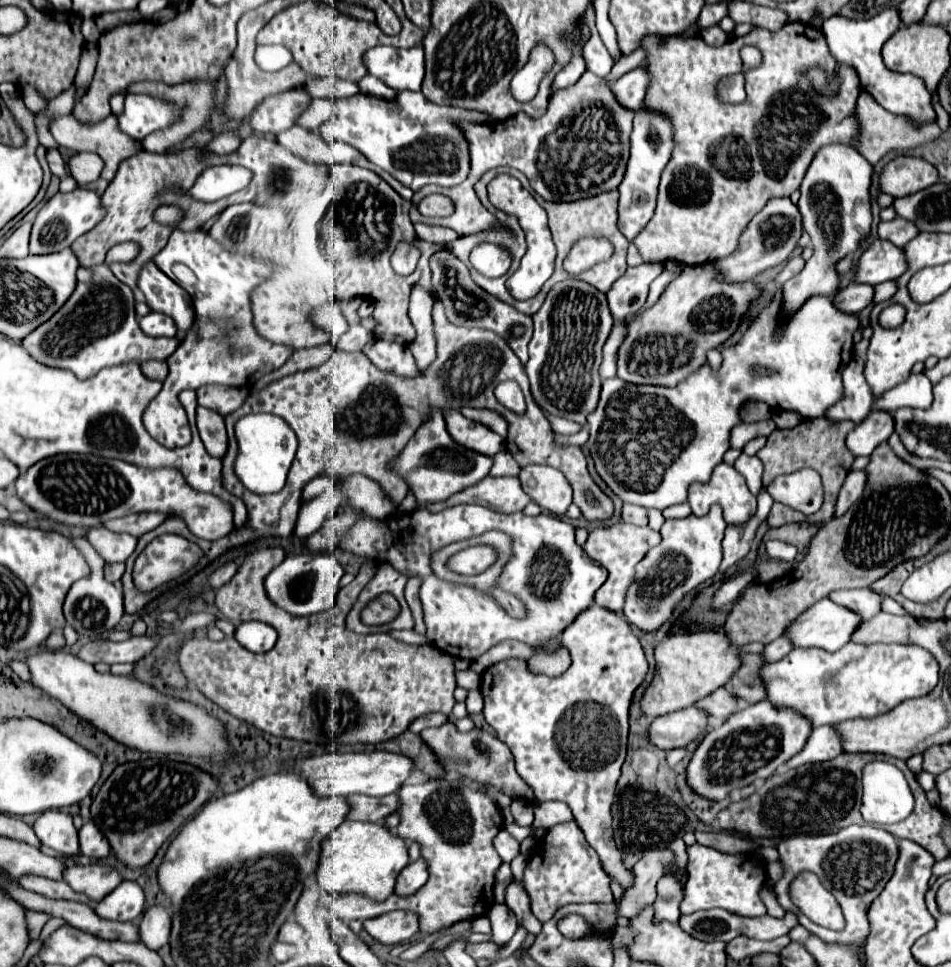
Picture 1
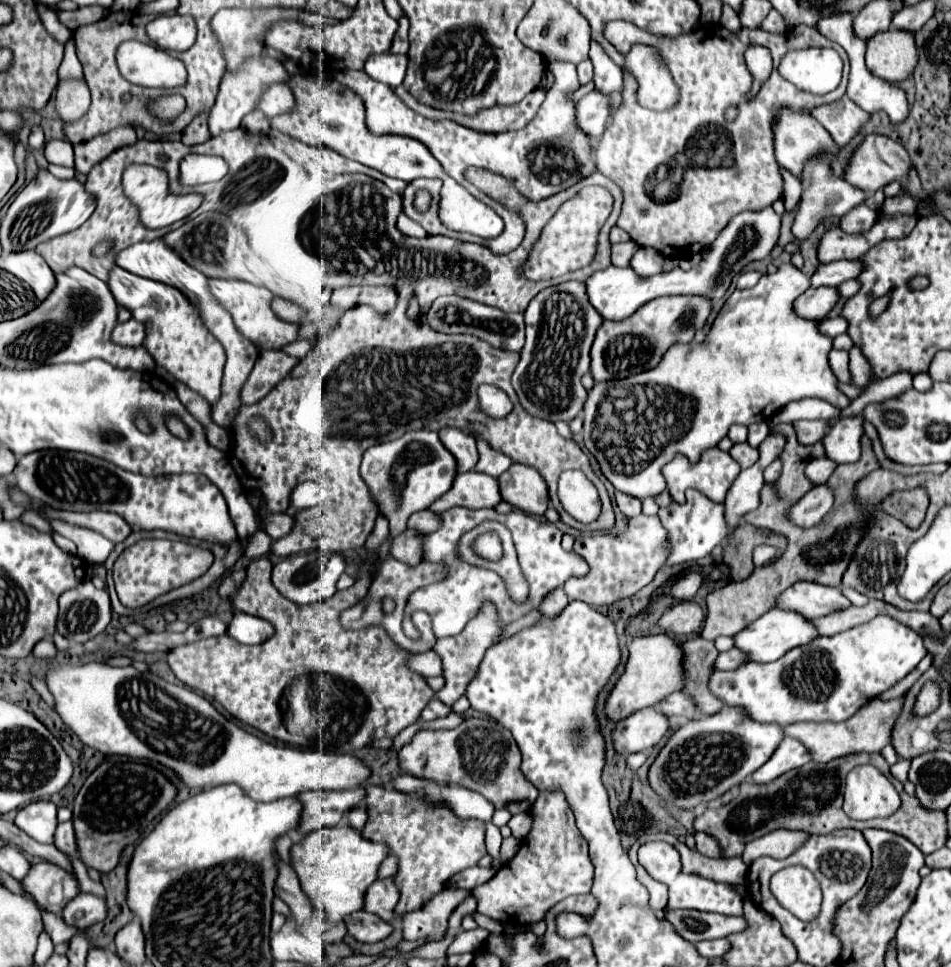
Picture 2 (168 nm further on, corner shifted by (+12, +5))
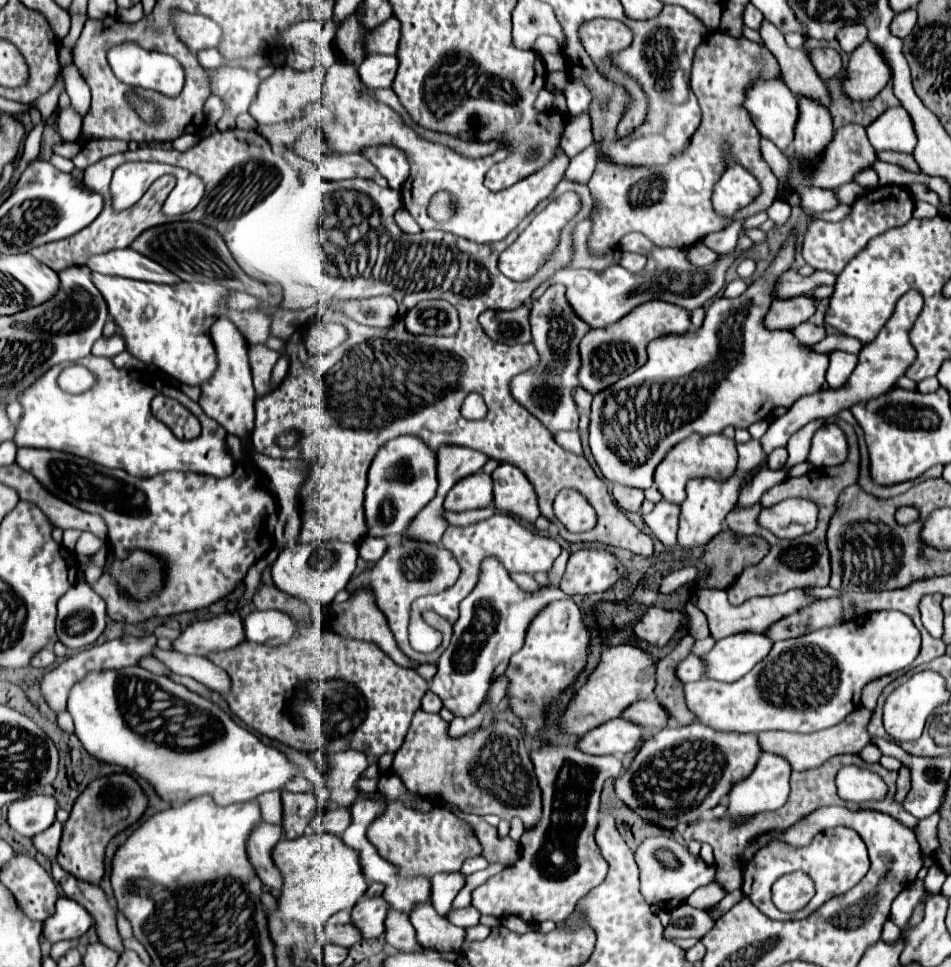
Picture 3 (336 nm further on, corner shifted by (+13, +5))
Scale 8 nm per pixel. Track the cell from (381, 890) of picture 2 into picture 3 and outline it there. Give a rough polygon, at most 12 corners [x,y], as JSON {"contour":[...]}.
{"contour":[[362,897],[352,907],[352,925],[362,939],[384,933],[388,903]]}

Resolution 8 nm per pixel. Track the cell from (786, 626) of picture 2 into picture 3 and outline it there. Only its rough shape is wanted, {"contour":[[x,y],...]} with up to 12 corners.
{"contour":[[762,633],[724,637],[702,655],[704,679],[732,683],[764,659]]}

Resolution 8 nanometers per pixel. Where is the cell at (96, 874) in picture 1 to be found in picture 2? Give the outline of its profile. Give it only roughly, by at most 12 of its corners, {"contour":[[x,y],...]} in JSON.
{"contour":[[47,861],[33,865],[23,887],[45,911],[81,893],[69,871]]}

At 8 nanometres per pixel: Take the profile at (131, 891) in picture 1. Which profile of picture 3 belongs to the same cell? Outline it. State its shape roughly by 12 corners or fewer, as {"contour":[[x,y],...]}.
{"contour":[[56,901],[42,933],[50,943],[78,941],[92,925],[84,907]]}

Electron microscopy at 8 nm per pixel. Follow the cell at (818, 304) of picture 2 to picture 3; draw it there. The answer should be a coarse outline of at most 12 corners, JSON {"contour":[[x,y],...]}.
{"contour":[[808,297],[772,301],[764,327],[794,329],[810,319],[816,301]]}

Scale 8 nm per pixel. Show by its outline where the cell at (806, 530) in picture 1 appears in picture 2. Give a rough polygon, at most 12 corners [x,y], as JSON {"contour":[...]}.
{"contour":[[749,523],[729,535],[725,563],[733,581],[753,573],[753,549],[771,531]]}

